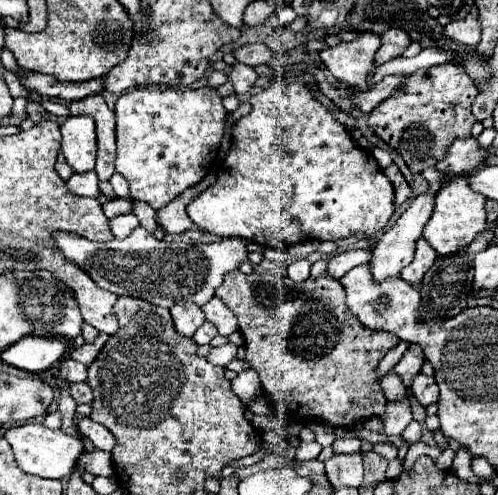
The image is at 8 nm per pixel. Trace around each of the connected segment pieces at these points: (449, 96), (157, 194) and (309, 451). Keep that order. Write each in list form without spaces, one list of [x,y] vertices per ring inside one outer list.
[[[455,62],[421,68],[405,78],[407,82],[369,114],[367,124],[375,136],[399,152],[411,172],[421,172],[435,166],[455,138],[471,136],[471,126],[475,124],[471,104],[479,90],[475,82],[467,78],[467,72]]]
[[[135,88],[119,96],[115,170],[129,182],[129,196],[161,210],[179,194],[199,184],[217,158],[227,110],[215,88],[147,90]]]
[[[301,441],[299,442],[299,446],[297,446],[295,458],[297,458],[297,460],[311,460],[311,458],[317,458],[319,452],[321,452],[321,444],[317,444],[316,441]]]

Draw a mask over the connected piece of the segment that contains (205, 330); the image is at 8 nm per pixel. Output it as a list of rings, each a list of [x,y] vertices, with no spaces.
[[[203,322],[203,324],[197,328],[193,340],[195,340],[197,344],[209,344],[215,336],[217,336],[217,328],[215,328],[211,322]]]

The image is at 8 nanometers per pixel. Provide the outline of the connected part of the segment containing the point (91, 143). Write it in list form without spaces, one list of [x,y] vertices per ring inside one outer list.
[[[71,116],[61,124],[61,152],[75,172],[95,168],[95,122],[89,116]]]

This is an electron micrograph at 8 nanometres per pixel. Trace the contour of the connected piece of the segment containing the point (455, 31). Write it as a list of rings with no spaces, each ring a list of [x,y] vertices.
[[[471,10],[471,14],[463,20],[453,20],[445,26],[445,36],[453,38],[453,42],[459,44],[477,44],[481,40],[481,28],[477,24],[477,14]]]

